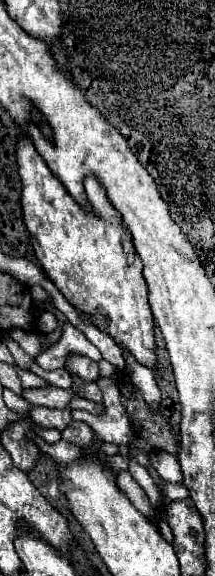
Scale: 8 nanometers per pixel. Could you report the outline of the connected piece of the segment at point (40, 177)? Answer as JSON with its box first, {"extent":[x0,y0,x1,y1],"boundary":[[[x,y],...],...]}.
{"extent":[16,132,154,368],"boundary":[[[20,132],[16,142],[16,164],[22,182],[20,200],[24,222],[46,276],[78,312],[90,314],[102,332],[108,332],[118,344],[124,344],[140,364],[154,368],[154,316],[148,306],[142,262],[102,182],[96,176],[84,178],[90,210],[82,208],[70,192],[66,192],[58,176],[52,174],[44,158],[36,152],[34,142],[24,132]]]}

